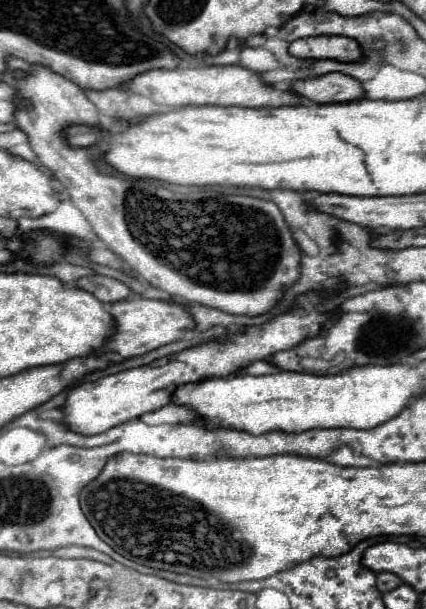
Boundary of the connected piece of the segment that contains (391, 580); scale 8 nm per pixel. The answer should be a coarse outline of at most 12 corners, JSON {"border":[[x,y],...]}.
{"border":[[378,573],[380,593],[396,589],[402,583],[394,573]]}

